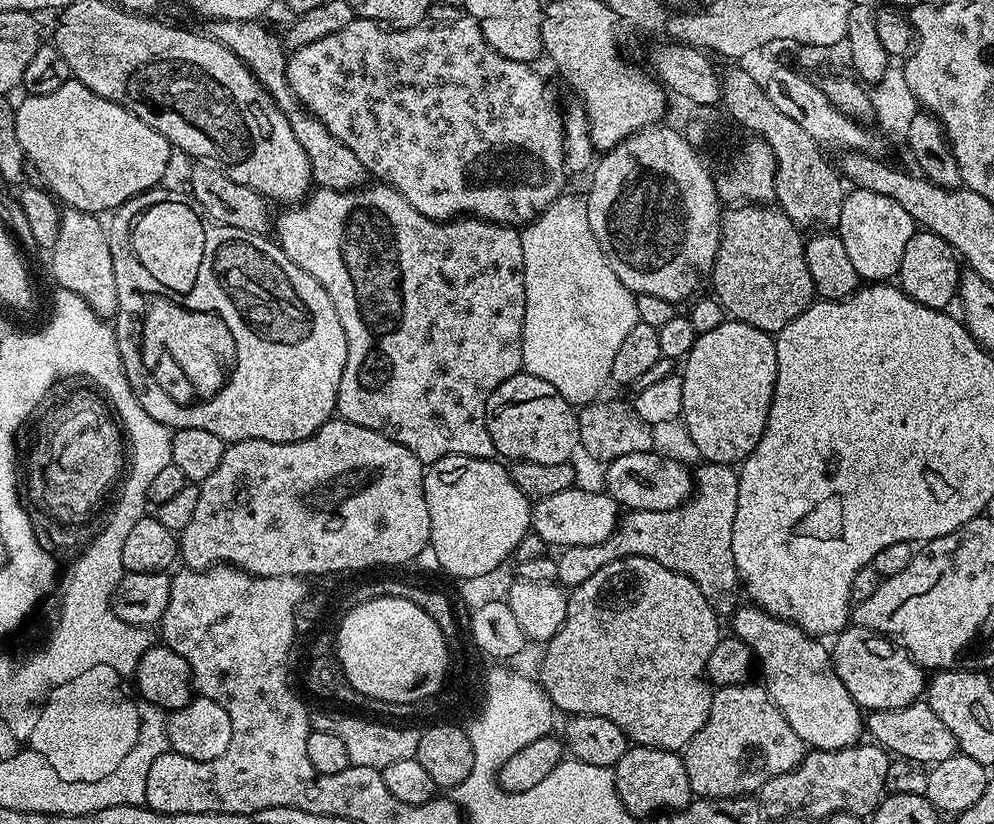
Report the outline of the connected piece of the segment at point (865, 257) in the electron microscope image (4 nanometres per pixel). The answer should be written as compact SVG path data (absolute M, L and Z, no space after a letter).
M852 188L844 197L838 235L861 281L888 282L899 277L906 242L910 242L917 230L916 221L902 210L898 202L894 202L894 198L885 198L882 194L874 194L874 190L861 188Z

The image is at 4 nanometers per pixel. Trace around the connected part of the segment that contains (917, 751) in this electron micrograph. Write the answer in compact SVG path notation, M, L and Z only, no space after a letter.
M917 702L898 710L869 711L866 716L866 732L889 753L921 766L944 762L958 752L954 734L950 734L946 722L942 722L942 718L930 710L927 702Z

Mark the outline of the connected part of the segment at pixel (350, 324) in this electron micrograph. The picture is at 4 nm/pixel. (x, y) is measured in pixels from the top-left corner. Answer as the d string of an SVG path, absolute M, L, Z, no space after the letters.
M379 182L369 183L363 188L355 188L353 192L335 192L329 188L317 187L303 202L288 206L283 209L284 213L280 217L275 217L274 233L275 239L280 245L280 249L302 270L306 270L306 274L310 274L310 278L314 278L322 286L322 290L326 290L326 294L330 294L330 302L334 302L334 310L338 310L338 322L342 322L342 326L346 330L346 342L348 349L346 350L346 366L342 370L342 382L338 386L338 398L336 399L336 412L339 419L349 420L358 426L366 426L366 430L378 430L378 434L382 434L386 438L390 438L394 442L398 442L402 446L406 446L406 450L410 450L410 454L414 454L420 459L420 463L427 466L438 462L447 456L469 456L470 458L478 458L479 460L491 460L497 455L494 442L490 438L490 430L486 426L486 406L490 394L494 394L494 390L502 382L506 382L506 378L515 376L517 372L524 367L524 359L522 358L522 330L524 329L524 307L526 306L526 286L524 285L524 263L522 262L522 238L520 232L515 227L507 224L491 224L489 220L477 220L475 218L457 218L455 220L431 220L426 218L426 214L418 214L418 210L414 210L414 206L410 206L410 202L406 202L406 198L402 198L402 194L398 194L398 190L394 190L388 184Z

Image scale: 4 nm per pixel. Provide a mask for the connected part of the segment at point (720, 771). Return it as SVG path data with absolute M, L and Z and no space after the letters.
M749 682L747 684L725 684L717 687L712 694L710 702L710 714L706 718L706 722L702 726L702 730L698 730L698 734L694 734L694 738L687 744L683 750L684 765L686 766L686 778L690 778L690 786L693 793L697 797L706 800L722 800L731 801L731 796L744 796L747 792L752 794L759 793L760 788L766 782L770 782L770 778L778 778L778 774L786 774L787 772L795 772L806 755L806 745L802 742L802 738L798 738L798 734L794 734L794 729L790 727L790 722L786 722L786 718L782 718L782 710L778 710L776 703L770 698L768 689L760 682Z

